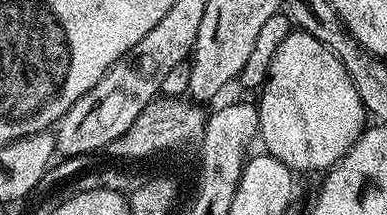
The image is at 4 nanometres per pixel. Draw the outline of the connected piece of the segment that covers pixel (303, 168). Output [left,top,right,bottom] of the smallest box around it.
[259,31,367,174]

